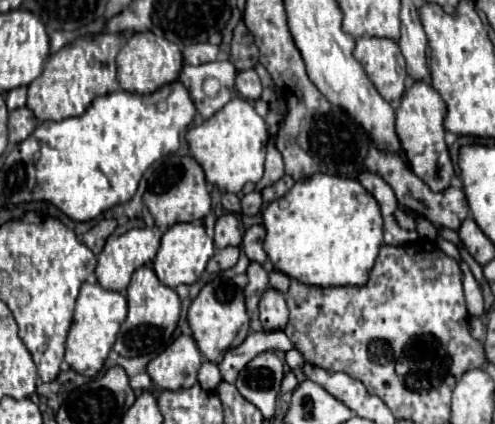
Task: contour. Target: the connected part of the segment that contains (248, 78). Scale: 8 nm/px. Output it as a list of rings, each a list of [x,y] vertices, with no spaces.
[[[247,69],[247,71],[241,71],[237,73],[237,91],[241,97],[245,99],[259,99],[261,97],[261,81],[259,81],[259,75],[255,73],[255,69]]]

